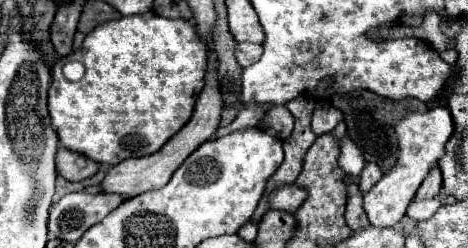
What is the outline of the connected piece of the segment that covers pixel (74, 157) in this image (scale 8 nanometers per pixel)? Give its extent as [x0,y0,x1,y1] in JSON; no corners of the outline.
[55,148,99,182]

